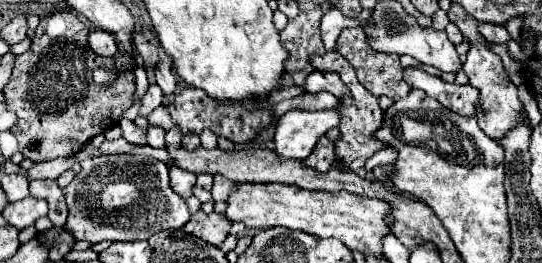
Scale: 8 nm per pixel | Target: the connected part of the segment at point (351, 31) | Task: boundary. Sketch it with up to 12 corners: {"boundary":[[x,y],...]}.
{"boundary":[[345,28],[337,52],[375,96],[405,98],[399,56],[373,52],[361,28]]}

